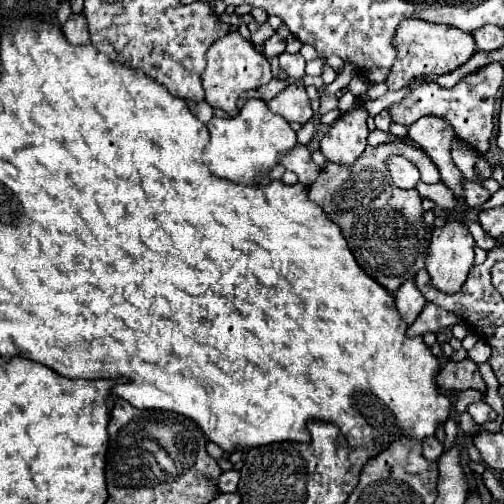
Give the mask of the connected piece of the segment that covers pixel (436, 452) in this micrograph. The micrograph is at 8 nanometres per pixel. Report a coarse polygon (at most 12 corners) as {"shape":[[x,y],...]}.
{"shape":[[434,439],[422,443],[424,457],[428,461],[436,461],[444,447]]}

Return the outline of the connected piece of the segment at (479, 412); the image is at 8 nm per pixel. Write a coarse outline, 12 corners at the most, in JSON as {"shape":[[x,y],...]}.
{"shape":[[486,401],[472,403],[466,411],[478,425],[498,417]]}

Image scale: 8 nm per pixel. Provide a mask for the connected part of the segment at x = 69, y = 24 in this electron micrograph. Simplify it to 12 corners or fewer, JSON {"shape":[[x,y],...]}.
{"shape":[[72,15],[62,33],[70,45],[90,43],[82,15]]}

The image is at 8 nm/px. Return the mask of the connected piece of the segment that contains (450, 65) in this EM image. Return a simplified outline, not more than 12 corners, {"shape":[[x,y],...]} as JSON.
{"shape":[[406,19],[386,79],[452,73],[476,51],[470,33]]}

